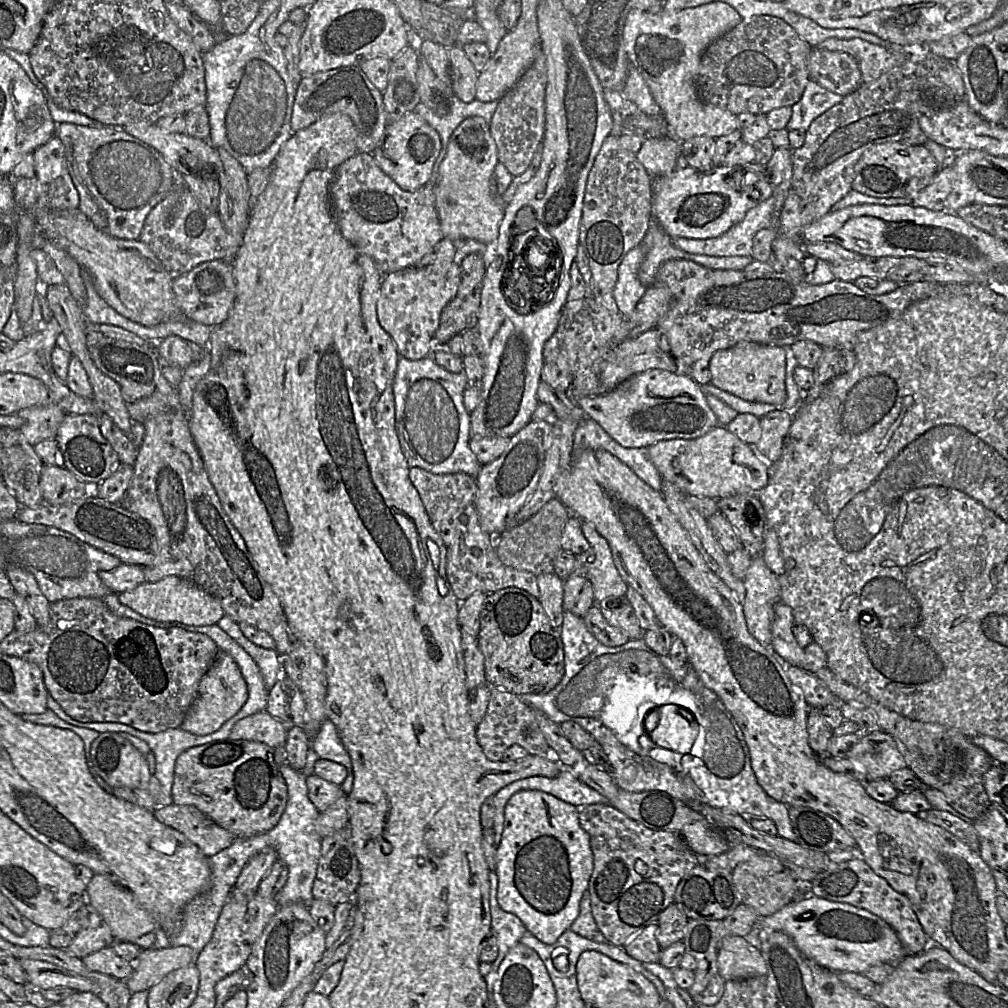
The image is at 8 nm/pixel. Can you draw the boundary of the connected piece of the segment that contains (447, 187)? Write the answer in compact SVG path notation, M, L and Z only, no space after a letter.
M480 116L464 119L452 133L446 156L434 186L435 208L444 237L494 243L499 234L504 208L494 196L493 173L499 162L489 123Z

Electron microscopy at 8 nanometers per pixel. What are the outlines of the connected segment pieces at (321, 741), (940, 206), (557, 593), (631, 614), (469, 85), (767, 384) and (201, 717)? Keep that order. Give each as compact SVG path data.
M328 719L324 720L317 734L310 741L310 748L319 758L331 760L353 771L351 758L345 749L336 726Z
M949 167L938 170L931 184L921 190L911 201L912 206L934 212L946 211L946 200L954 184L954 171Z
M554 572L536 576L540 590L539 602L551 624L555 627L562 627L563 623L563 585Z
M609 597L598 604L606 621L623 631L629 640L642 639L644 630L640 627L635 611L626 597Z
M460 45L449 48L452 88L455 96L463 102L476 99L476 83L479 72Z
M741 341L712 355L709 362L710 384L743 400L772 404L779 408L786 400L785 356L784 347Z
M220 651L211 667L202 677L196 698L189 707L180 728L196 735L212 734L243 707L247 698L247 684L238 664L228 653Z

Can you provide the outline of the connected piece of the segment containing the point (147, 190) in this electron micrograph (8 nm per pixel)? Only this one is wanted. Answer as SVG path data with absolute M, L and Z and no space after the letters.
M72 123L57 125L72 181L79 193L79 209L99 230L119 239L138 240L150 211L172 189L178 176L163 155L151 145L113 127L92 128Z

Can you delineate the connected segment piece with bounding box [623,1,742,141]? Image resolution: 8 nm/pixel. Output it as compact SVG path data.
M710 2L675 12L631 11L623 28L623 42L629 62L646 81L664 119L680 141L699 136L719 138L739 129L738 117L731 112L703 102L697 93L696 76L701 57L716 39L740 24L742 17L729 4Z

